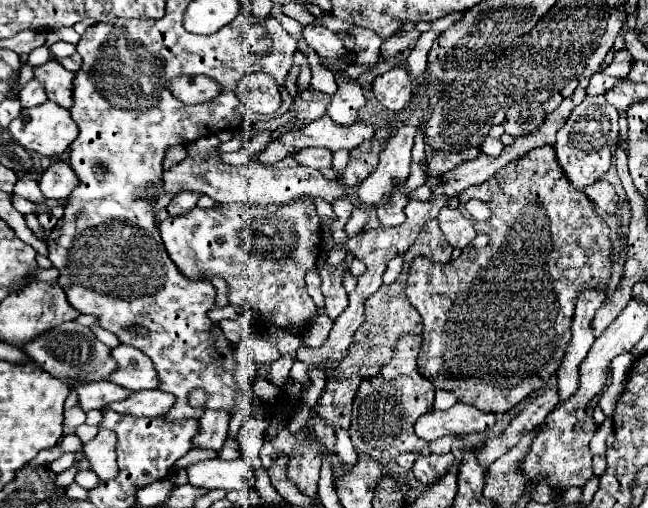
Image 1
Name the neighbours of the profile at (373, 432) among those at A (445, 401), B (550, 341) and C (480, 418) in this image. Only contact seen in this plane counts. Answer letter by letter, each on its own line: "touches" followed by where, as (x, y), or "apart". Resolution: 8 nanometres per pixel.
A: touches (433, 399)
B: touches (420, 370)
C: touches (416, 422)

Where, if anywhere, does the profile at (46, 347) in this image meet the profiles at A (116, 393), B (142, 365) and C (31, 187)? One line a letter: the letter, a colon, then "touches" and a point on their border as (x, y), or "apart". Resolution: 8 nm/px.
A: touches (89, 380)
B: touches (116, 363)
C: apart

